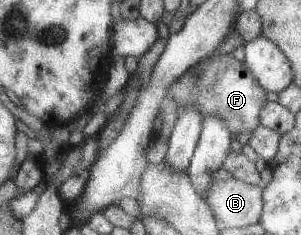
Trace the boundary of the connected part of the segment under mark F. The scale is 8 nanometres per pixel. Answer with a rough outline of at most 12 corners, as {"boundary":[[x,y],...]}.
{"boundary":[[200,60],[165,91],[231,133],[260,124],[266,94],[243,61]]}

